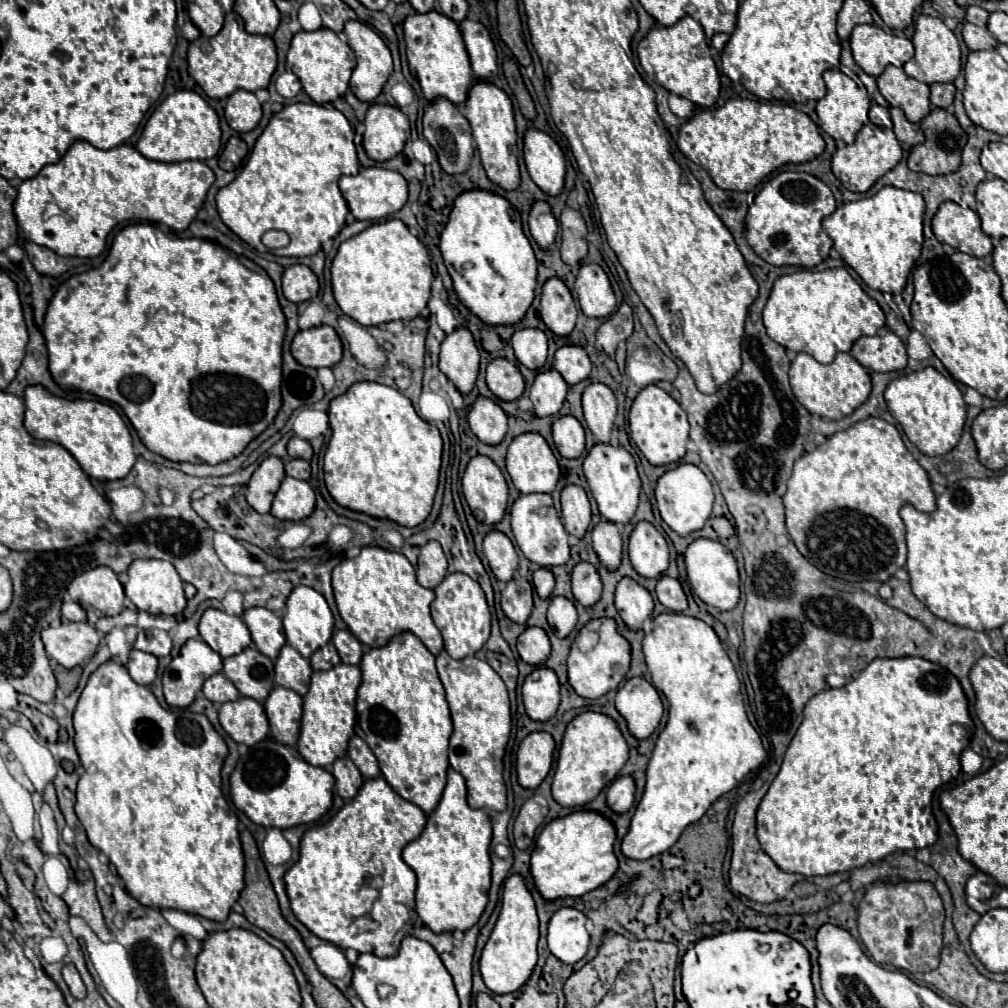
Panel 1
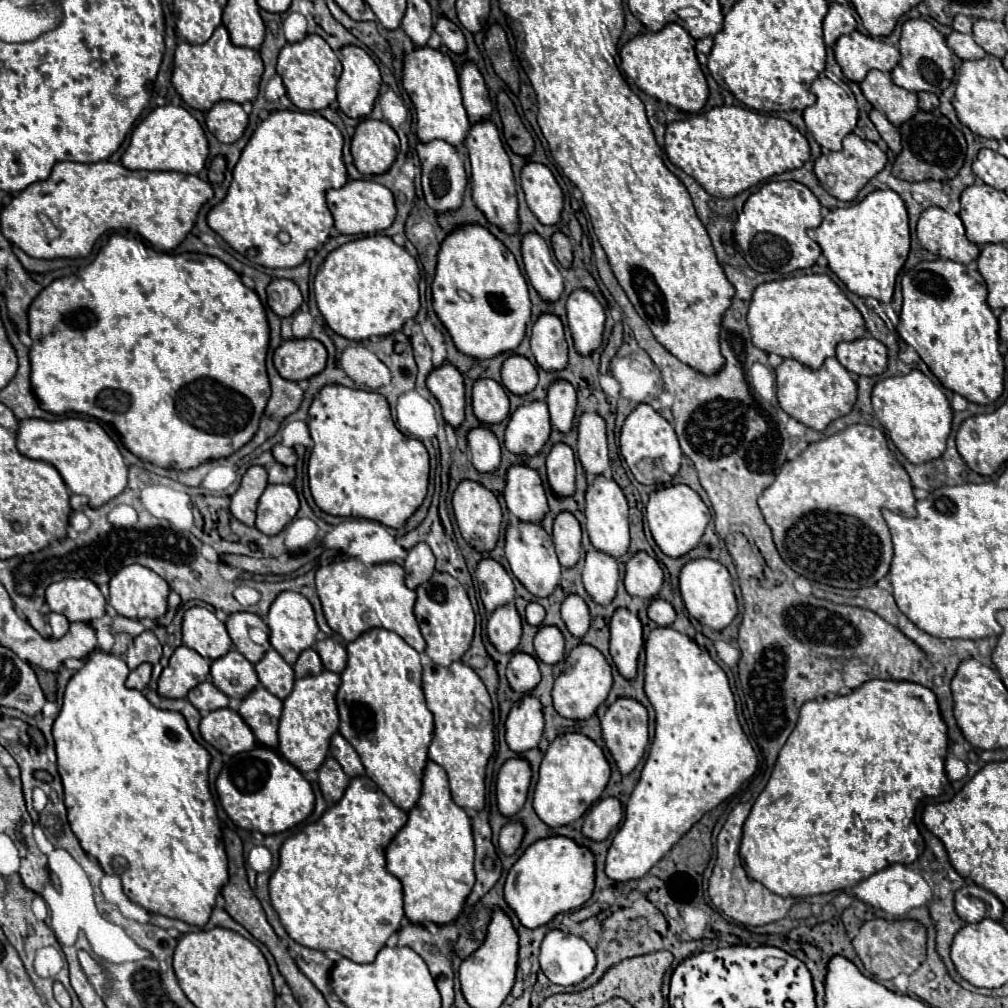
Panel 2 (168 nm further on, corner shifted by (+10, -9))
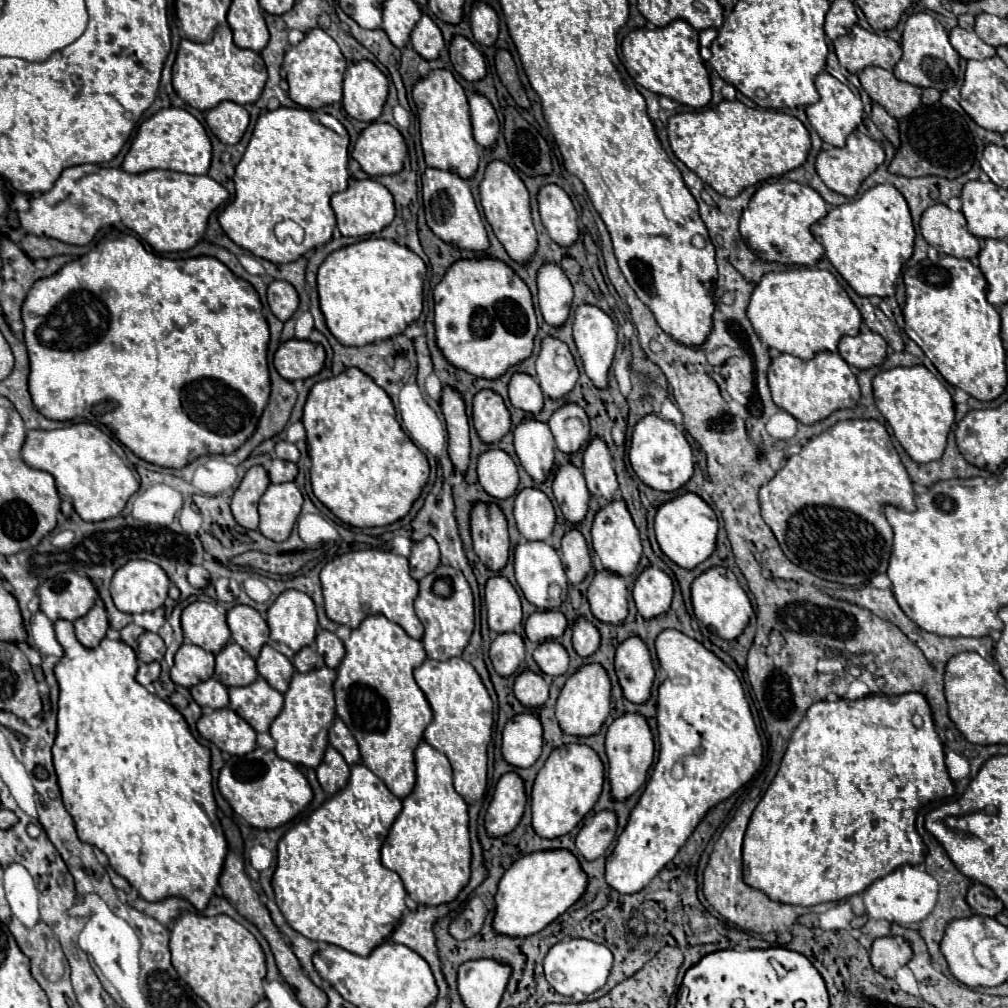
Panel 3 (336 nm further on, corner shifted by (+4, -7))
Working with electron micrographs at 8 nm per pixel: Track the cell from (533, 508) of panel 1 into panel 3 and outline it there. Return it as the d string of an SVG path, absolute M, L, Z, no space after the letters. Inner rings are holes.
M519 542L515 548L515 578L523 596L539 610L555 610L567 596L569 580L565 576L563 562L547 542Z

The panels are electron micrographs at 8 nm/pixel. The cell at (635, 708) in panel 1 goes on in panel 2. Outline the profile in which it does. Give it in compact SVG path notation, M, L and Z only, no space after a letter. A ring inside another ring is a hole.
M617 698L605 712L605 716L601 718L601 728L603 728L603 740L607 744L607 748L611 750L617 768L621 774L629 774L641 760L647 740L649 740L649 732L647 732L647 708L633 700L633 698Z

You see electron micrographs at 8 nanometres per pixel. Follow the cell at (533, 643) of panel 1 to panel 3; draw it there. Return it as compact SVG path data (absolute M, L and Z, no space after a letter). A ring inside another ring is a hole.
M521 672L515 680L515 698L525 706L525 708L541 708L545 706L549 698L549 686L543 680L541 674L535 672Z

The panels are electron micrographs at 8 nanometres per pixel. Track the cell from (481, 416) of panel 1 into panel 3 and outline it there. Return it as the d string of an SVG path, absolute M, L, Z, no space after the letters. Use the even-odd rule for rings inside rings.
M493 448L481 454L477 462L477 474L479 474L479 484L491 498L505 500L515 496L519 486L517 466L513 458L503 450Z

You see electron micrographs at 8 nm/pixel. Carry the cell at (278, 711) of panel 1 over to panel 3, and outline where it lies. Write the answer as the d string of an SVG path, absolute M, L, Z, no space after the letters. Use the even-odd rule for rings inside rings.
M261 676L249 686L229 688L229 698L229 706L257 732L269 732L273 718L277 718L283 706L283 696Z

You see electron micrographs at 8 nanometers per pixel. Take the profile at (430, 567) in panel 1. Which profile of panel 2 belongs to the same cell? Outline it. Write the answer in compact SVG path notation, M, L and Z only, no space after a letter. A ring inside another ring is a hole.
M417 544L409 550L405 558L405 584L407 588L415 590L419 584L427 582L435 572L435 556L427 544Z

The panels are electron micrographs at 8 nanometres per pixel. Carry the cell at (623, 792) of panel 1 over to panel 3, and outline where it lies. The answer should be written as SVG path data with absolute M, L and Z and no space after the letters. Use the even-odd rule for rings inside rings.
M609 810L597 812L593 816L593 820L587 822L579 830L579 834L575 838L575 846L583 854L585 860L597 860L599 856L603 856L607 852L615 832L617 832L615 814Z

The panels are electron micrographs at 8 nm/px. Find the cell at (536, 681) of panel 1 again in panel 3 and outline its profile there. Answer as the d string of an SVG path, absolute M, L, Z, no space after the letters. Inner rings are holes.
M529 712L517 714L503 728L501 756L515 768L531 768L541 756L543 730L541 722Z

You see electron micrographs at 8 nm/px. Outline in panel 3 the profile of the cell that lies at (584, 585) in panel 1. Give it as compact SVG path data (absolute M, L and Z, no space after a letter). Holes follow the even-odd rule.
M579 618L573 626L573 648L581 658L587 658L599 648L599 632L585 618Z

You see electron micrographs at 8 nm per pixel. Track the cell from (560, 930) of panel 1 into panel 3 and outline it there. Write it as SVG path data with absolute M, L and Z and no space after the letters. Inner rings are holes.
M565 938L563 942L555 944L543 962L547 982L563 996L573 996L575 992L583 992L585 996L597 992L605 986L611 968L613 968L613 954L607 946L595 944L583 938Z

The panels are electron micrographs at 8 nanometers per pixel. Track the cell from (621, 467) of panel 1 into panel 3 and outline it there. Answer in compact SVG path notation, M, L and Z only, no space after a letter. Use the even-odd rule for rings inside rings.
M623 500L609 502L609 504L605 504L595 514L591 536L593 536L593 550L599 556L599 560L601 560L601 564L603 564L605 570L609 570L611 574L623 576L623 578L629 576L629 574L633 574L637 570L639 558L641 558L639 530L635 528L635 524L631 520L631 514L627 512L627 506L625 506Z

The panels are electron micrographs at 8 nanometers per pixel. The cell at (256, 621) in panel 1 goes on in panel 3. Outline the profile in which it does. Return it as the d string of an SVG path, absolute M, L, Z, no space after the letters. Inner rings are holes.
M237 604L227 612L227 626L233 640L251 656L257 658L269 638L269 628L263 616L245 604Z

